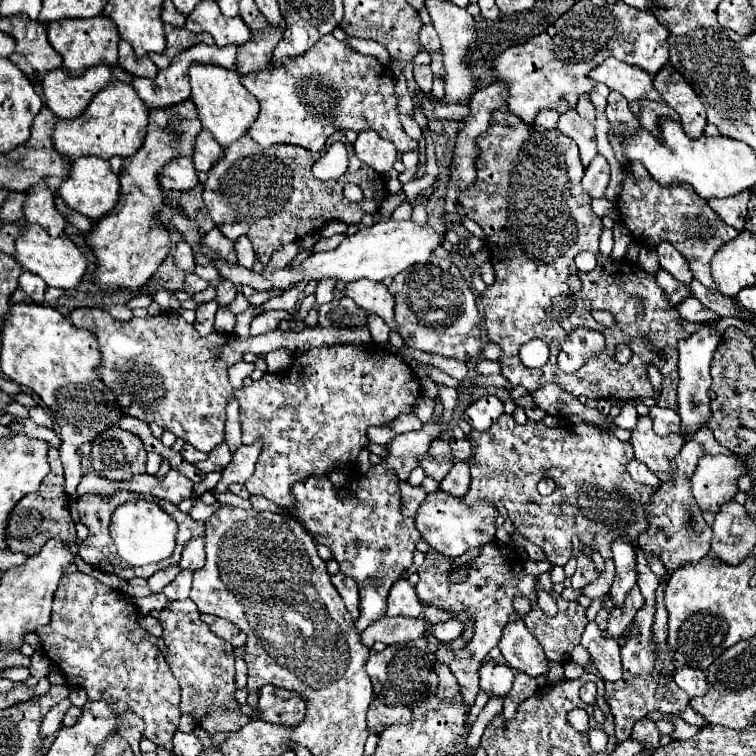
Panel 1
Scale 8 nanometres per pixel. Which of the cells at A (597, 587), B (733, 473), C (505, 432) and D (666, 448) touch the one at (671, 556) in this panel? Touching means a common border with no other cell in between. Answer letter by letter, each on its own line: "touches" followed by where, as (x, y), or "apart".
A: apart
B: touches (690, 485)
C: touches (645, 516)
D: touches (674, 460)

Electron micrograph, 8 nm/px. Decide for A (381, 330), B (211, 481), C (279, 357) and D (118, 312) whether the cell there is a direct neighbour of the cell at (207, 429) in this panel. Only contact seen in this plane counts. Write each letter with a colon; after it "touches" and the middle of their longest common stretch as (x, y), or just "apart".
A: touches (369, 333)
B: apart
C: touches (279, 349)
D: touches (117, 319)

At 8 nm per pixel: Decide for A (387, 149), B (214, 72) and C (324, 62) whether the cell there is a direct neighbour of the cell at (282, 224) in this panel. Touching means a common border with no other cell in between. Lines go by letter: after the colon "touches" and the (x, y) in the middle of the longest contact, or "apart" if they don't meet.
A: touches (366, 163)
B: touches (234, 140)
C: touches (283, 143)

